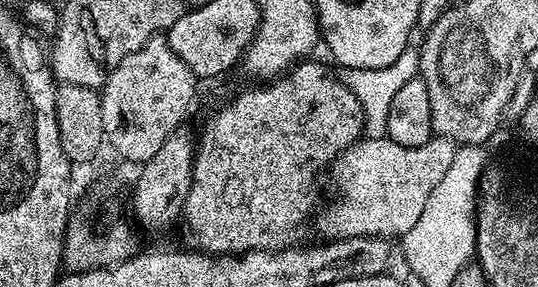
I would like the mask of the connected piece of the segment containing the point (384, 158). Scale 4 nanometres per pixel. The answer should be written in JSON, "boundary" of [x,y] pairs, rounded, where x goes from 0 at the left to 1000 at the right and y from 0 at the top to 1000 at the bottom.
{"boundary":[[[677,474],[647,523],[634,526],[612,582],[630,679],[582,760],[582,787],[586,774],[602,833],[697,826],[734,836],[760,808],[790,728],[797,669],[805,669],[812,627],[827,613],[849,519],[836,481],[814,474],[775,516],[753,516],[717,474],[690,477],[697,481]]]}

